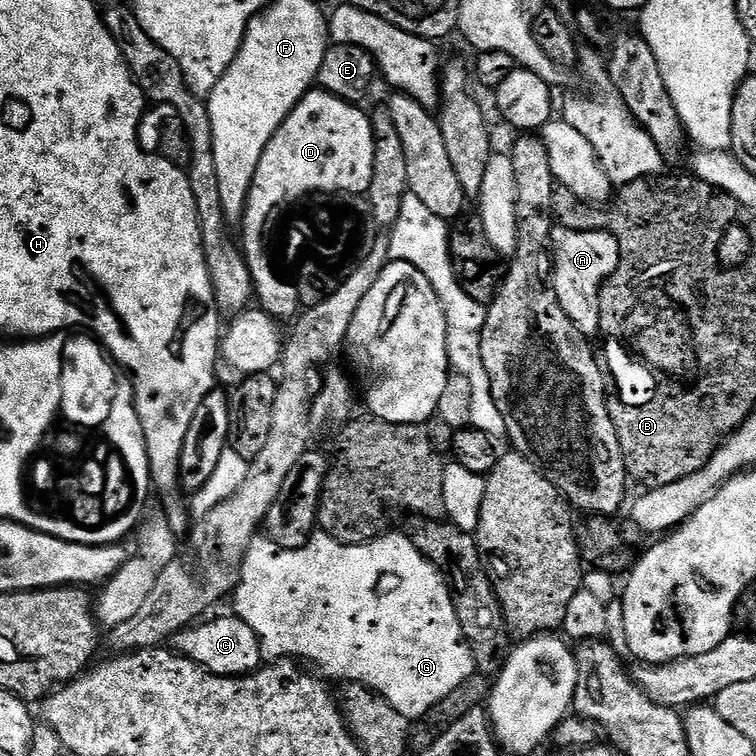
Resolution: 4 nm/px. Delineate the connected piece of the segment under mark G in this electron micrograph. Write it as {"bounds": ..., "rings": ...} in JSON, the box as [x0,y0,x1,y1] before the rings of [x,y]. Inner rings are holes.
{"bounds":[230,531,476,722],"rings":[[[317,531],[301,548],[281,548],[279,550],[276,543],[270,539],[253,539],[244,555],[240,581],[230,603],[236,607],[233,608],[235,615],[239,616],[242,622],[246,622],[246,626],[250,626],[250,630],[254,630],[260,644],[260,657],[265,663],[293,658],[300,662],[309,660],[317,668],[313,668],[317,673],[323,674],[325,677],[333,676],[334,679],[340,680],[339,682],[364,684],[367,688],[377,692],[383,700],[390,702],[390,706],[394,706],[394,710],[398,710],[398,714],[408,717],[409,721],[416,722],[424,718],[432,707],[442,702],[442,698],[446,698],[446,694],[450,694],[462,682],[466,682],[476,672],[476,663],[464,640],[462,630],[458,626],[458,614],[454,614],[452,595],[448,592],[448,584],[437,568],[413,546],[411,535],[399,536],[398,533],[392,532],[389,536],[382,537],[381,540],[376,539],[369,539],[364,544],[343,544],[335,540],[333,536]]]}

